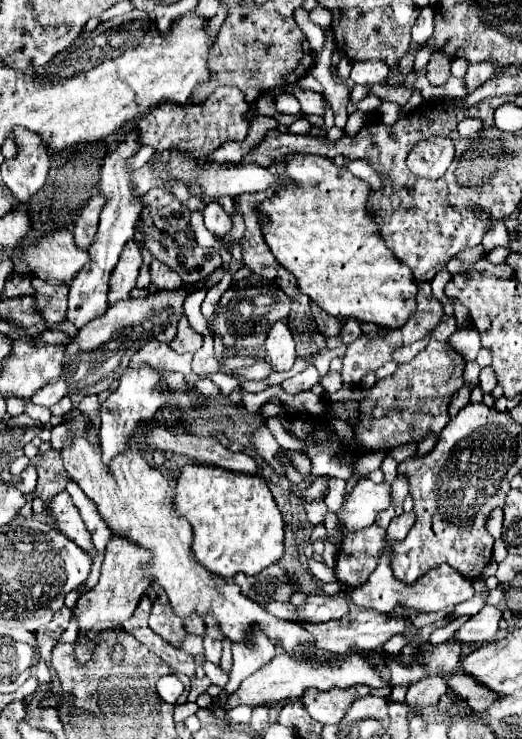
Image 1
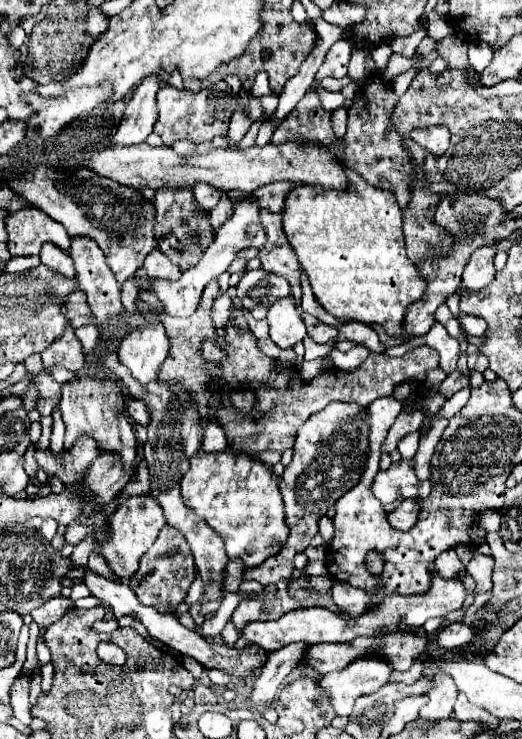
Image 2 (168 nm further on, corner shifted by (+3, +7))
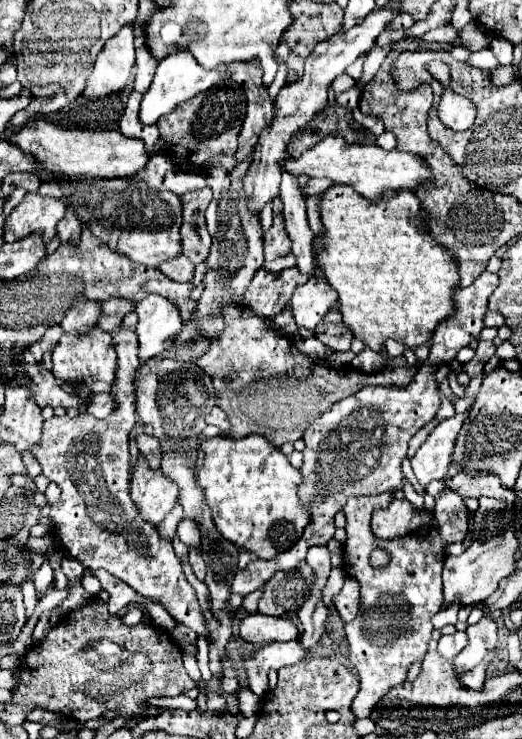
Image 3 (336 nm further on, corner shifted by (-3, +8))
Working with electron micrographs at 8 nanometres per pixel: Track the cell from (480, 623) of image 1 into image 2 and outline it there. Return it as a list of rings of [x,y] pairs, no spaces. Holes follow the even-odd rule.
[[[449,623],[437,637],[437,647],[457,649],[473,639],[473,631],[463,623]]]

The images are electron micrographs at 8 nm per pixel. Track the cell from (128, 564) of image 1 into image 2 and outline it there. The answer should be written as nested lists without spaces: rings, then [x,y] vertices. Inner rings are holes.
[[[133,495],[127,501],[123,501],[119,505],[119,509],[111,515],[113,535],[103,545],[103,557],[107,563],[111,563],[111,569],[121,579],[129,579],[139,569],[139,559],[155,543],[155,537],[159,535],[159,531],[165,523],[167,521],[163,517],[163,509],[151,495]]]

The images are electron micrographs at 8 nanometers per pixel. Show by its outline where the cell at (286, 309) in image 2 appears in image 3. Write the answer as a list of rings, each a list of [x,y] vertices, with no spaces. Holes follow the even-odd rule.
[[[319,278],[317,282],[309,280],[295,288],[291,298],[291,310],[297,326],[307,330],[315,330],[321,322],[321,316],[329,312],[329,308],[337,302],[337,294],[329,288],[329,284]]]

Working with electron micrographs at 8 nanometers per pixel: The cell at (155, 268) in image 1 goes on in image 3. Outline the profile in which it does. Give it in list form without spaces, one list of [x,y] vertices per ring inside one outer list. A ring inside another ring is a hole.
[[[175,256],[171,260],[165,260],[159,270],[171,278],[171,280],[177,280],[177,282],[189,282],[193,278],[193,272],[195,272],[195,266],[191,264],[189,258],[185,256]]]

